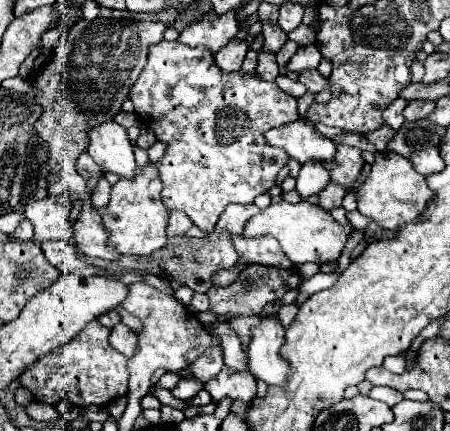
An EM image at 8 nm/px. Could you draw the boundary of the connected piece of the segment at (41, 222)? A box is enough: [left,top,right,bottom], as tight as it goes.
[16,195,72,241]

